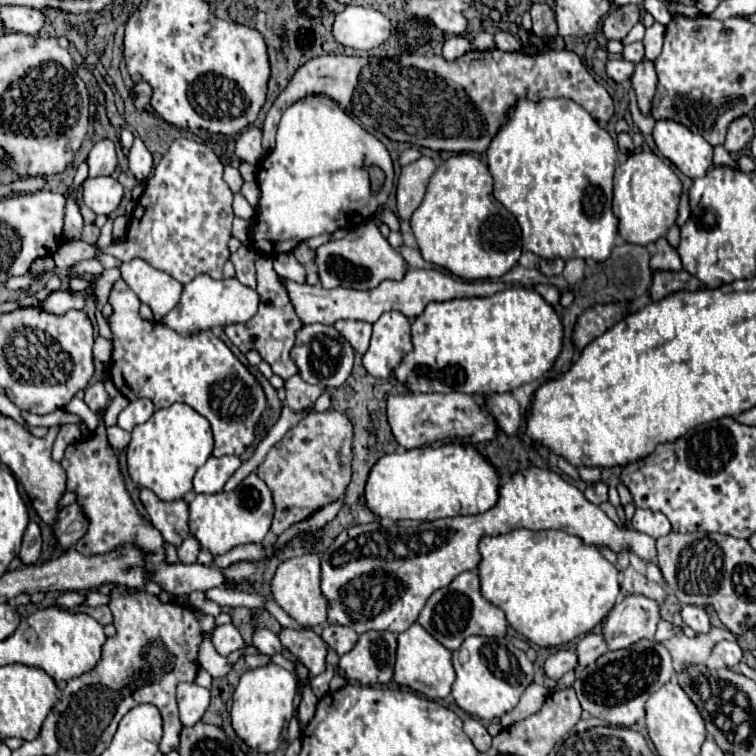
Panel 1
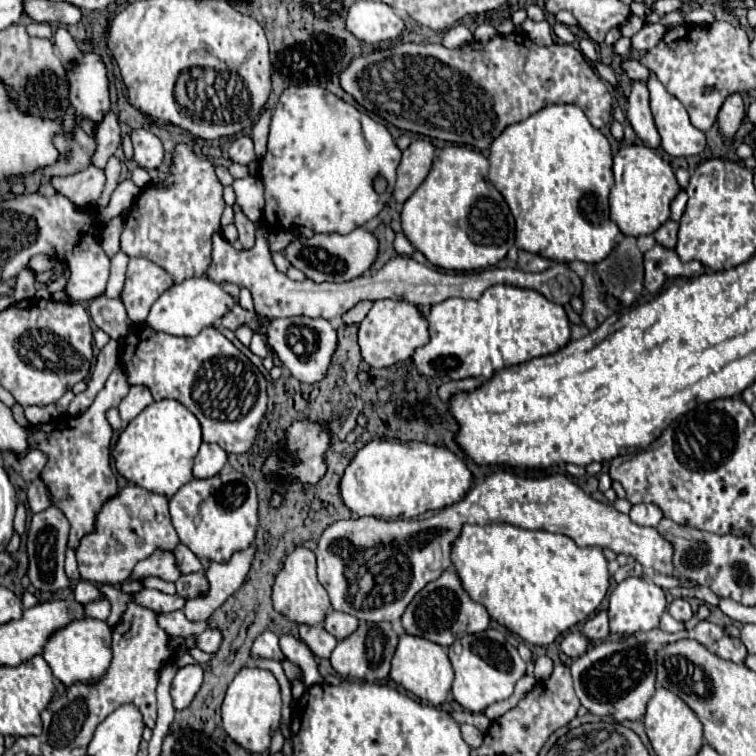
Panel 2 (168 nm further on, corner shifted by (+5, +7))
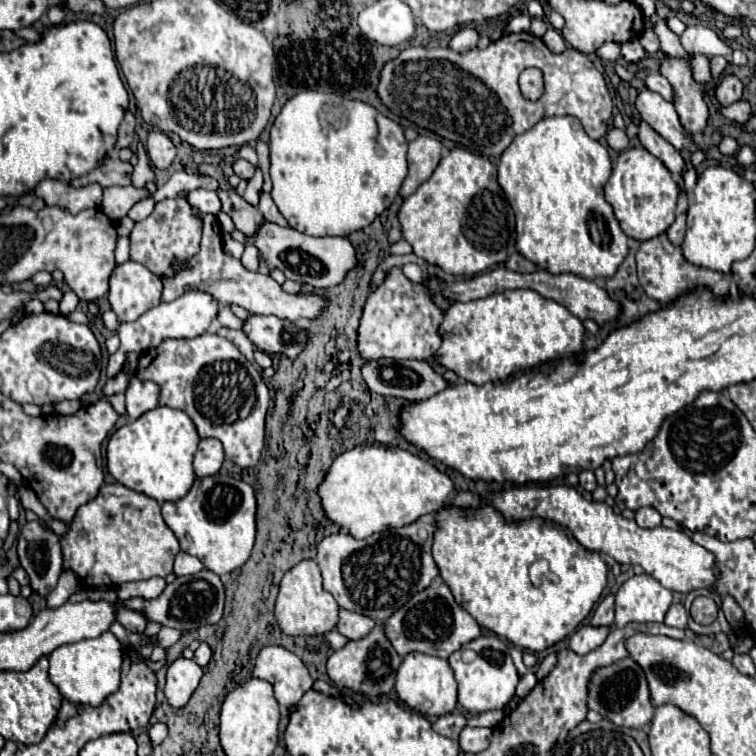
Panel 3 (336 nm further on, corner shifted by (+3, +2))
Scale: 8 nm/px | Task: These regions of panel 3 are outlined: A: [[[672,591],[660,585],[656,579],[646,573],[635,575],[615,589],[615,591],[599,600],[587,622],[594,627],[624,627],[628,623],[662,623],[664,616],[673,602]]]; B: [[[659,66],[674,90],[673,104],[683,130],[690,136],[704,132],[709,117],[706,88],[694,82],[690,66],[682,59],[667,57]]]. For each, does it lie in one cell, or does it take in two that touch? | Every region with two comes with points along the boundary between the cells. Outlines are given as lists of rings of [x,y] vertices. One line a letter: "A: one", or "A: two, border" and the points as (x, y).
A: two, border (614, 592), (614, 609), (614, 626)
B: one

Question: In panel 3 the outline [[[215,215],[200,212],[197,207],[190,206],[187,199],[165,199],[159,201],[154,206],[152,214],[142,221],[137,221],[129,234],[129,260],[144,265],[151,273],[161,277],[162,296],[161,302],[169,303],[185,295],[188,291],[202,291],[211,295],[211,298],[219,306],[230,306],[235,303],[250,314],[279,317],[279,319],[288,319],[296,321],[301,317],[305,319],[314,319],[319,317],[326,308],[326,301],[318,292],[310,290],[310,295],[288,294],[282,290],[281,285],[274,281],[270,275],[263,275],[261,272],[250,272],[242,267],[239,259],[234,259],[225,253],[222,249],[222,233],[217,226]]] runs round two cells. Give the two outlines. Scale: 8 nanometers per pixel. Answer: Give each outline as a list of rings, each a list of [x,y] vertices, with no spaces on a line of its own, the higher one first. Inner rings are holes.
[[[165,199],[154,206],[152,214],[137,221],[129,234],[129,260],[144,265],[154,275],[171,276],[174,262],[190,259],[199,251],[202,227],[187,199]]]
[[[191,206],[192,213],[199,218],[202,227],[201,240],[199,240],[199,251],[195,252],[190,259],[183,262],[174,262],[171,276],[161,276],[162,296],[161,302],[169,303],[185,295],[188,291],[202,291],[211,295],[211,298],[219,306],[230,306],[235,303],[250,314],[279,317],[296,321],[301,317],[314,319],[319,317],[326,308],[326,301],[318,292],[310,290],[310,295],[288,294],[282,290],[281,285],[274,281],[270,275],[263,275],[261,272],[250,272],[242,267],[239,259],[234,259],[222,249],[222,233],[217,226],[215,215],[200,212],[197,207]]]

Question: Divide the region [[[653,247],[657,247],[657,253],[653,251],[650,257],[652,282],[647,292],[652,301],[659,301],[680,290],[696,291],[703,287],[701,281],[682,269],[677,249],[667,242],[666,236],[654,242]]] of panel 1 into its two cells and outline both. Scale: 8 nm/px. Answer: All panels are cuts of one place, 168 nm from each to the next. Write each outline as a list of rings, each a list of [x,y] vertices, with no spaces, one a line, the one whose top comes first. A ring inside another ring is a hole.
[[[666,236],[654,242],[653,247],[657,247],[657,253],[653,251],[650,257],[650,269],[654,271],[678,271],[682,268],[681,258],[677,254],[676,247],[667,242]]]
[[[654,271],[652,272],[652,282],[648,294],[652,301],[659,301],[662,297],[668,296],[680,290],[693,290],[702,288],[701,281],[698,281],[695,276],[685,271]]]

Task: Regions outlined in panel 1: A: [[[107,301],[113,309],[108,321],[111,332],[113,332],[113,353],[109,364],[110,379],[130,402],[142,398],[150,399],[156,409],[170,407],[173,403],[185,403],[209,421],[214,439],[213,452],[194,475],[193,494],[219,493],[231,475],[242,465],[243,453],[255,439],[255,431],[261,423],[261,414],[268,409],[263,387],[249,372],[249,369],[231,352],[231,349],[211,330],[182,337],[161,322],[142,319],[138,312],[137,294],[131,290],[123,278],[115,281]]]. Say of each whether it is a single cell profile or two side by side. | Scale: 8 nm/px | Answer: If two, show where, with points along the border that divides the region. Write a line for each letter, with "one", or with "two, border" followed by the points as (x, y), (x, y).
A: two, border (212, 454), (215, 456), (233, 454), (241, 458)

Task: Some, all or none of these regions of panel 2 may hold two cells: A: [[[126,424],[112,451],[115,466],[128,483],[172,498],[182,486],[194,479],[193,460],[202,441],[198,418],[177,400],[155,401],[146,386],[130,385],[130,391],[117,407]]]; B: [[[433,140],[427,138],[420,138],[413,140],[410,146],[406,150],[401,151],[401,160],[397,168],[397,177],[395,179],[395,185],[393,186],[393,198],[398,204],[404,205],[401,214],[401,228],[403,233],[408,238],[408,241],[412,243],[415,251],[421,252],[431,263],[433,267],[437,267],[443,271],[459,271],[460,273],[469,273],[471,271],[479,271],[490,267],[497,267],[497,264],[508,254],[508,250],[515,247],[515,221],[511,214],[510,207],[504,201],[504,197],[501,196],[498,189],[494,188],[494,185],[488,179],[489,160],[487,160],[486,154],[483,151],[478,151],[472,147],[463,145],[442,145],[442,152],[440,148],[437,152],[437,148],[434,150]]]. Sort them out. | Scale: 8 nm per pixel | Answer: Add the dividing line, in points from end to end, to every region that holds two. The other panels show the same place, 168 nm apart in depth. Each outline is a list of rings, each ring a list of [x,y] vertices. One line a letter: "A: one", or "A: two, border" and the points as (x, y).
A: two, border (155, 401), (152, 401), (126, 424)
B: two, border (436, 151), (425, 178), (403, 204)

